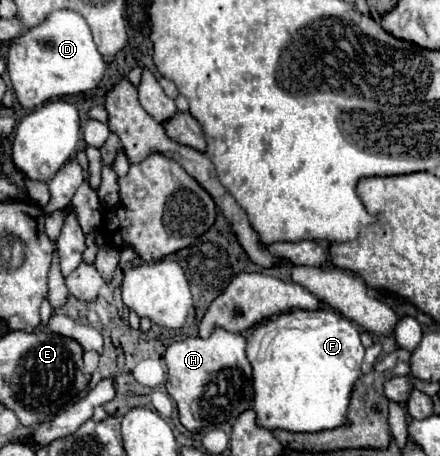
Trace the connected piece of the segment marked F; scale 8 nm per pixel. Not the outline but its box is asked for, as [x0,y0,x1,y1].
[246,310,364,432]

